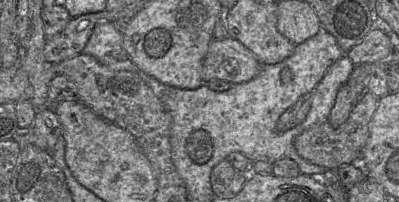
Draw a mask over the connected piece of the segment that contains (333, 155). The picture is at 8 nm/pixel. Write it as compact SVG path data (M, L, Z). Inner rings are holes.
M365 92L360 100L353 106L348 119L338 127L333 127L329 121L315 125L307 130L304 130L294 138L294 147L297 153L305 160L324 167L328 171L335 172L338 168L353 164L357 165L360 162L363 149L369 137L369 123L377 108L379 98L371 92Z

